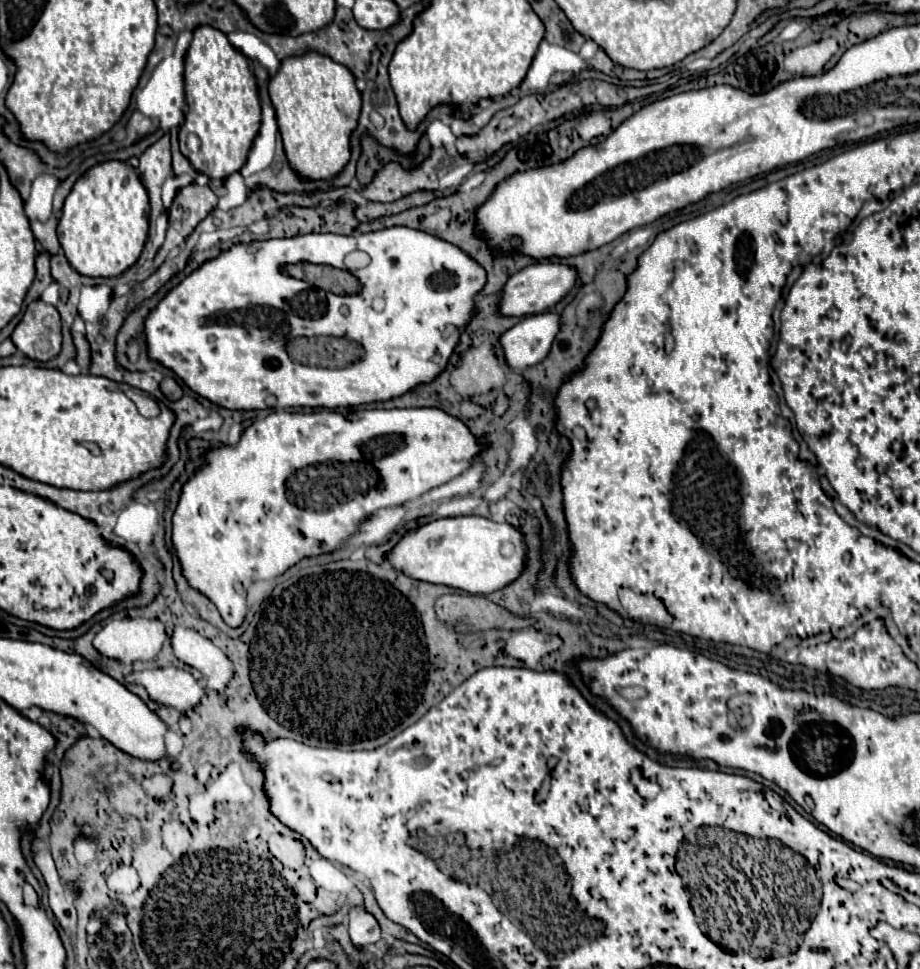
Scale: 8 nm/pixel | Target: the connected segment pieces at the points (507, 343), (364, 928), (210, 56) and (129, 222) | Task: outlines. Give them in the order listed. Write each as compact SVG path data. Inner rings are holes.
M539 313L525 317L511 329L507 329L499 343L505 353L505 361L511 369L525 369L537 365L549 353L551 341L559 331L559 315Z
M363 905L349 911L349 935L357 947L377 943L381 939L381 927L377 919Z
M199 25L193 31L193 41L185 55L185 103L187 113L179 129L181 153L211 179L225 179L229 173L239 171L261 123L257 83L249 59L229 43L223 31L211 25ZM191 133L201 141L195 153L185 145Z
M127 161L89 167L69 191L57 225L59 243L75 271L89 277L113 277L131 267L143 251L149 229L149 197L141 175Z

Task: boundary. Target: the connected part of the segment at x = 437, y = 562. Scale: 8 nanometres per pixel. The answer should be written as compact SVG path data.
M445 517L405 533L385 555L385 563L417 581L447 585L467 593L493 593L519 577L525 559L523 537L509 523L495 523L485 517Z

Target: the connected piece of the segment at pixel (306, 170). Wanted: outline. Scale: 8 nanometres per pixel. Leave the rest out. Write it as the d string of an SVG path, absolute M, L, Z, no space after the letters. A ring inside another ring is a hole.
M305 51L303 55L285 57L277 69L277 73L269 79L269 95L275 107L279 131L285 145L285 155L289 165L305 179L333 179L343 165L349 161L349 137L357 125L361 111L361 93L355 87L353 73L335 63L331 57L321 55L317 51Z

